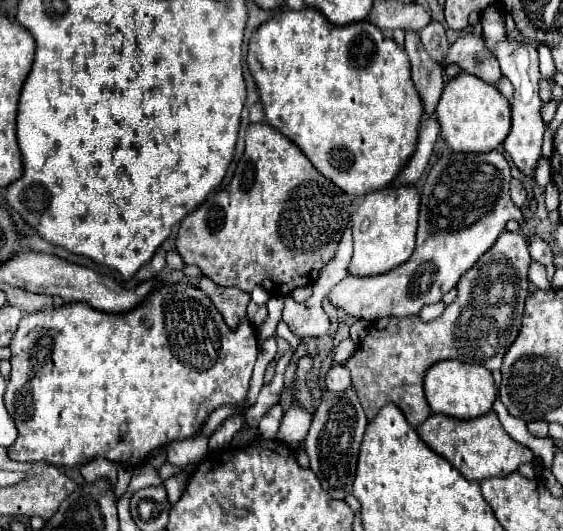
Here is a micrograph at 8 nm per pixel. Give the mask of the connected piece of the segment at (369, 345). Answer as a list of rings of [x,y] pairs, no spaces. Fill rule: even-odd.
[[[504,231],[494,247],[482,255],[482,259],[460,279],[458,297],[450,303],[444,313],[434,321],[422,321],[418,317],[386,317],[370,323],[368,335],[360,341],[356,353],[346,361],[346,369],[352,375],[354,389],[366,411],[368,421],[372,421],[386,403],[394,403],[406,417],[412,427],[418,427],[426,421],[426,415],[432,413],[426,395],[424,395],[424,375],[436,363],[444,359],[458,359],[470,365],[482,365],[488,371],[498,371],[502,357],[508,347],[514,343],[520,331],[520,319],[524,313],[524,301],[528,295],[528,267],[530,267],[528,243],[522,233]]]

